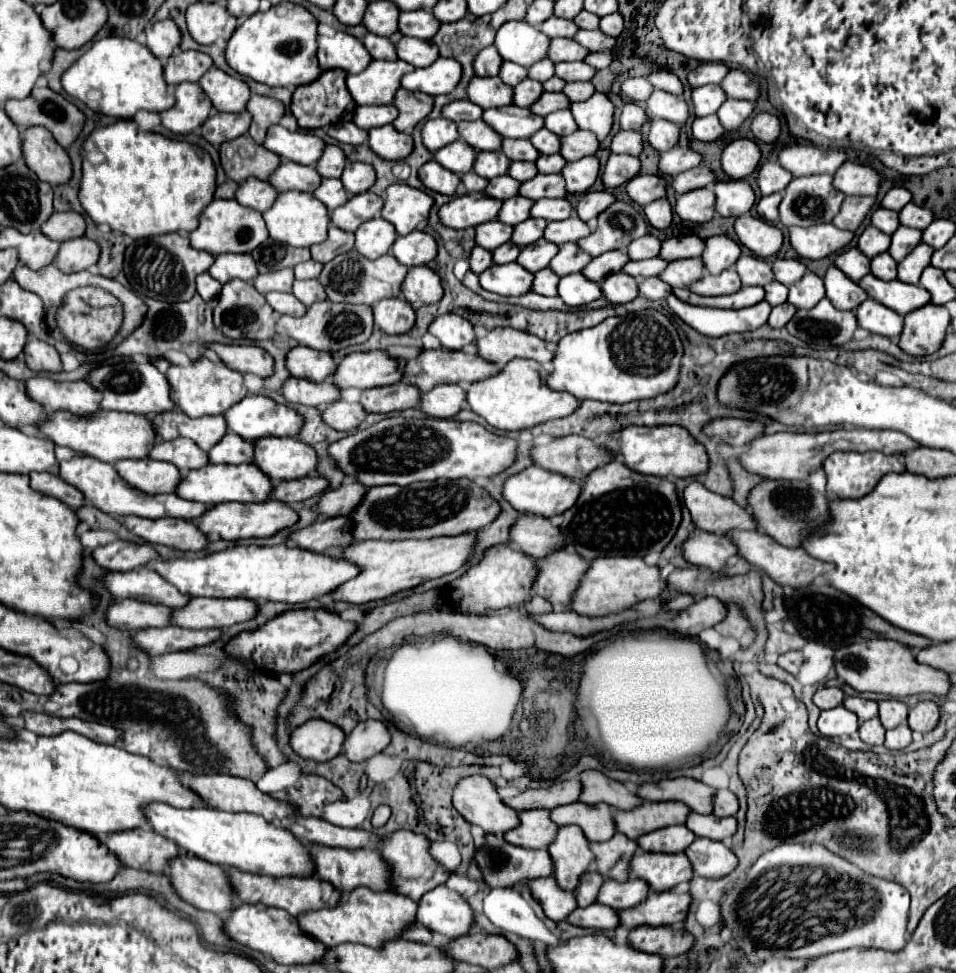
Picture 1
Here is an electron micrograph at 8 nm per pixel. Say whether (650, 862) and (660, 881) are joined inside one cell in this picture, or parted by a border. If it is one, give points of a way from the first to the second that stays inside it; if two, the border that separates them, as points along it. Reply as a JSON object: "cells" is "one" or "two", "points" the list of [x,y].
{"cells":"one","points":[[652,874]]}

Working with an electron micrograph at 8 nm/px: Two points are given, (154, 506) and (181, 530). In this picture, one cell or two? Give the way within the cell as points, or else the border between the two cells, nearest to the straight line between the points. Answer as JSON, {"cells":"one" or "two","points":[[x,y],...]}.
{"cells":"two","points":[[120,519],[123,517],[135,516],[144,517],[147,519],[174,517],[177,519],[186,519],[187,521],[194,520]]}

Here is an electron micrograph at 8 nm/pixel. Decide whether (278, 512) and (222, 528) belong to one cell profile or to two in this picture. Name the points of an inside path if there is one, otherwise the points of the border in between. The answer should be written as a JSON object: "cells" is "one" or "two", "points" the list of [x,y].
{"cells":"one","points":[[261,514],[234,525],[230,534]]}

